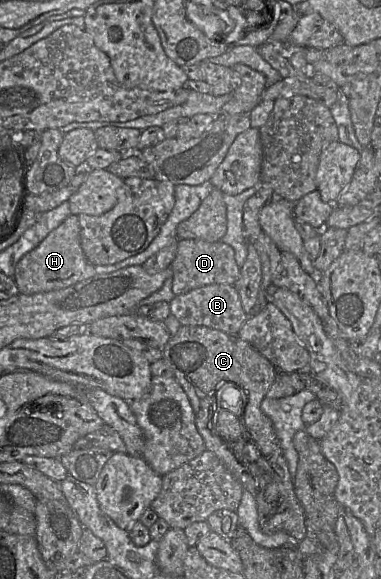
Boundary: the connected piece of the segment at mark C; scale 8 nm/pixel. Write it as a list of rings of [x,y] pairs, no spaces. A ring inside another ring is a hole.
[[[181,325],[162,350],[162,359],[189,398],[195,414],[196,427],[204,440],[206,450],[216,455],[245,490],[254,497],[259,493],[263,503],[266,502],[264,498],[266,489],[271,488],[276,494],[277,499],[274,503],[278,509],[273,515],[264,514],[269,521],[261,527],[262,532],[265,534],[285,532],[294,542],[301,541],[306,534],[305,512],[296,497],[293,476],[289,472],[274,426],[261,410],[261,402],[279,373],[277,368],[238,335],[206,326]],[[226,384],[235,384],[237,387],[229,387]],[[221,386],[227,388],[224,393],[227,392],[232,396],[232,401],[227,401],[228,406],[231,406],[229,402],[236,402],[238,394],[241,398],[239,402],[237,401],[238,406],[221,409],[237,414],[238,420],[237,418],[235,420],[241,422],[239,434],[229,435],[227,438],[223,438],[212,425],[217,392]],[[260,476],[271,478],[265,490],[260,489]]]

